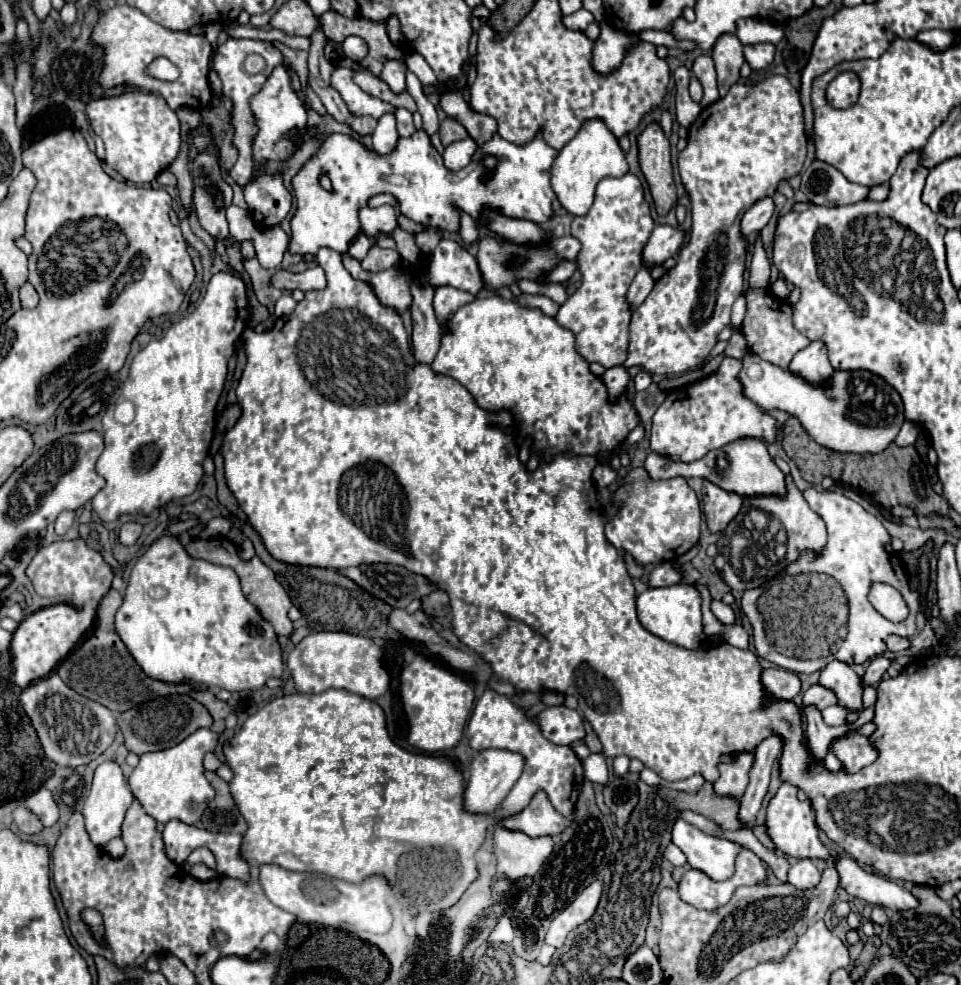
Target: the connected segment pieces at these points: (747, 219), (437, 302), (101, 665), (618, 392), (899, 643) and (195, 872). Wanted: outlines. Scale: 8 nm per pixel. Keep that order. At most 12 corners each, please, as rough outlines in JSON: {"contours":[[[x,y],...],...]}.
{"contours":[[[758,200],[740,220],[740,234],[748,236],[768,224],[774,202]],[[434,288],[434,312],[440,324],[456,308],[476,300],[474,294]],[[122,596],[56,668],[80,696],[124,712],[190,684],[148,680],[114,630]],[[608,368],[602,376],[608,400],[616,402],[628,386],[628,370]],[[902,636],[888,638],[888,650],[900,652],[910,648],[910,640]],[[194,864],[190,874],[202,882],[216,878],[216,870],[206,864]]]}

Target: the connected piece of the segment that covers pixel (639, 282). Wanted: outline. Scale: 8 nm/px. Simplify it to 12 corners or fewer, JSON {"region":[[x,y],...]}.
{"region":[[642,266],[628,290],[632,308],[650,294],[654,280]]}

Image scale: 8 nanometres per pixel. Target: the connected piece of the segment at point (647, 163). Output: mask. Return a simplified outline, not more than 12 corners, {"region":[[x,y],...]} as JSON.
{"region":[[658,124],[638,136],[656,212],[676,202],[670,140]]}

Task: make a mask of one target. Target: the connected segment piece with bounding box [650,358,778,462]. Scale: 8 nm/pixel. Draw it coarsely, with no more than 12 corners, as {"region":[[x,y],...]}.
{"region":[[740,360],[666,396],[650,448],[692,462],[776,420],[740,396]]}

